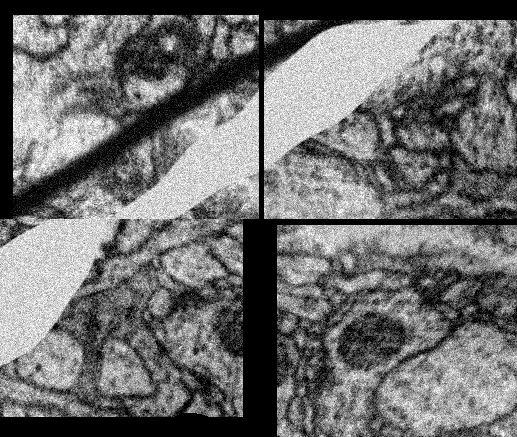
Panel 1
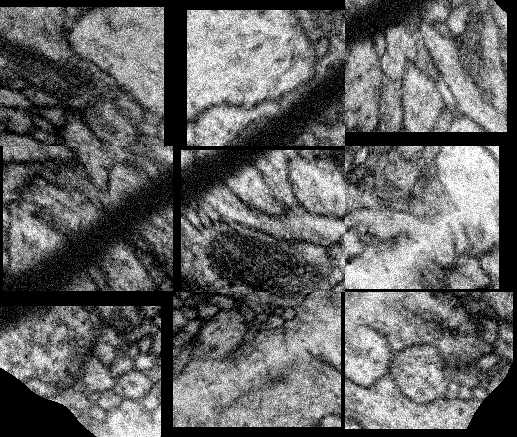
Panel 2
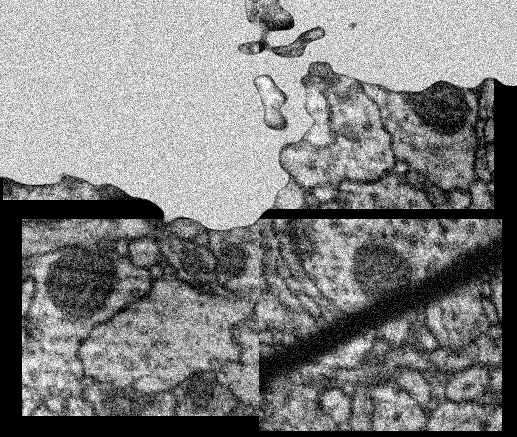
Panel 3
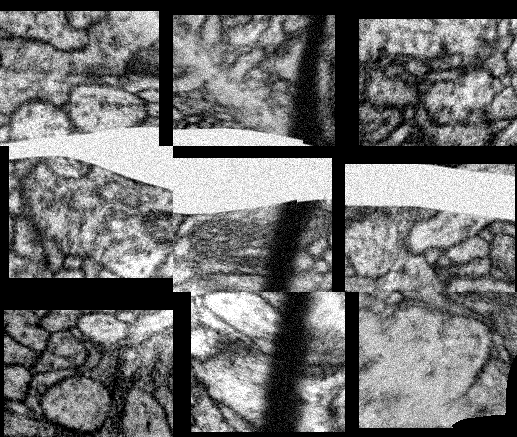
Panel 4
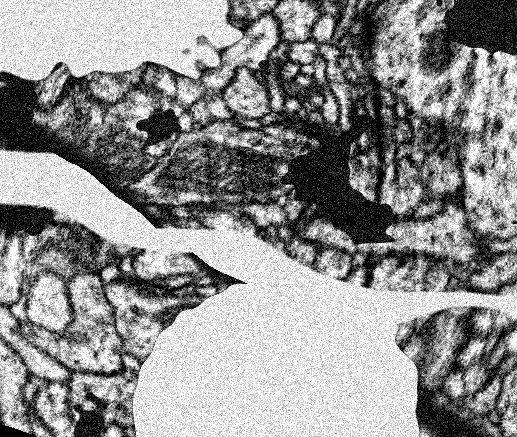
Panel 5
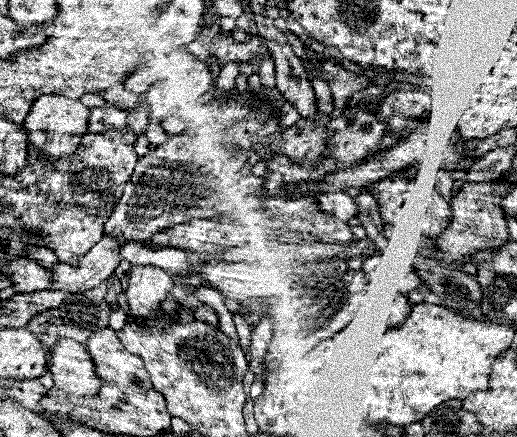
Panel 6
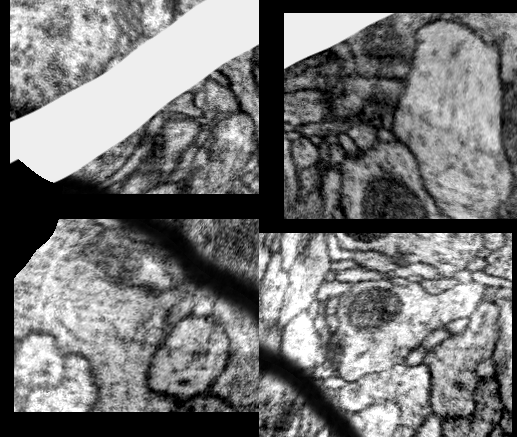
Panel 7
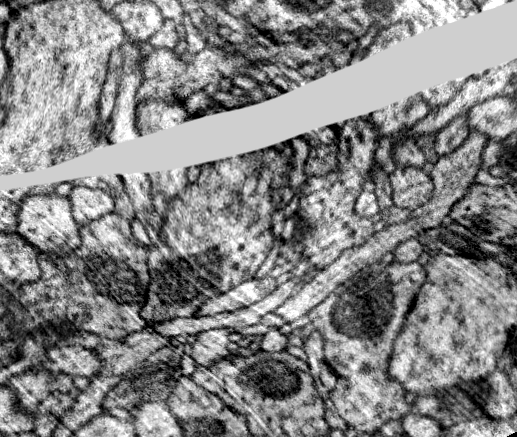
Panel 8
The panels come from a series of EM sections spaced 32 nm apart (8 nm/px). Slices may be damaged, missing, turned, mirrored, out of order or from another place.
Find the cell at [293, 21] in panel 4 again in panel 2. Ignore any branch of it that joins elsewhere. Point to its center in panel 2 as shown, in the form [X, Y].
[105, 352]

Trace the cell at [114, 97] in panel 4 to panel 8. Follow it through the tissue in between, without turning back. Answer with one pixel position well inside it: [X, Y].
[48, 226]

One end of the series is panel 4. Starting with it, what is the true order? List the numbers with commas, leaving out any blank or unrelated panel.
4, 1, 2, 7, 5, 6, 3, 8

